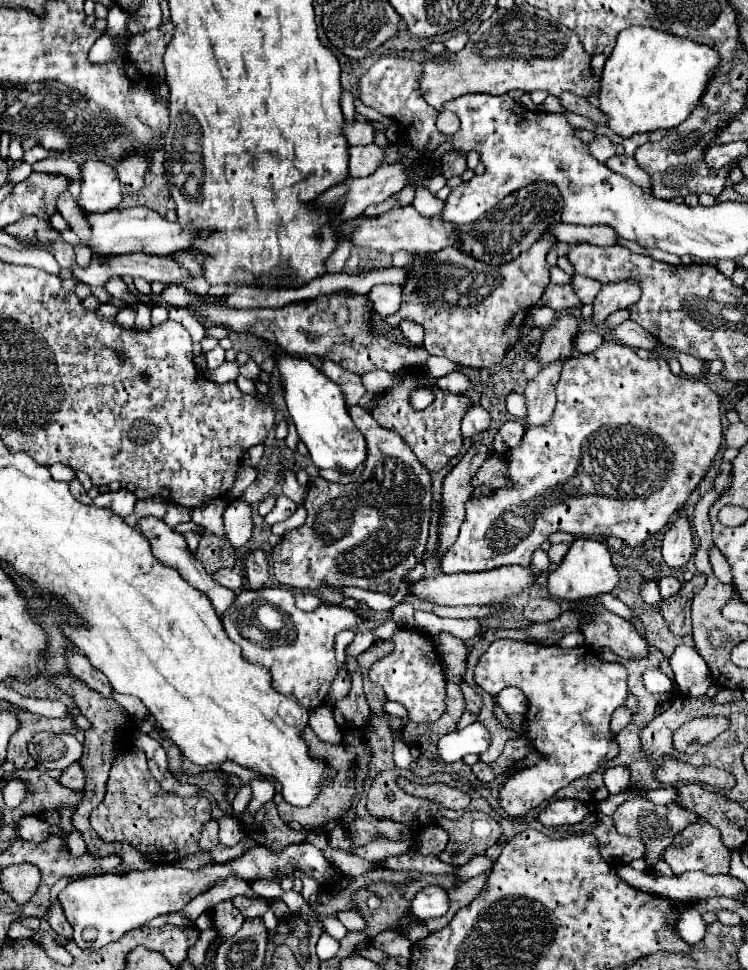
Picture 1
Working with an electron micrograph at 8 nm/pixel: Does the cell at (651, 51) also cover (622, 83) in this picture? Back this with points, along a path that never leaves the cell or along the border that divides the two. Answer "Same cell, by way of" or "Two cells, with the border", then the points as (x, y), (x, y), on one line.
Same cell, by way of (642, 76)

